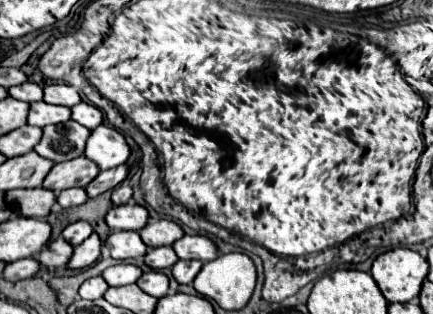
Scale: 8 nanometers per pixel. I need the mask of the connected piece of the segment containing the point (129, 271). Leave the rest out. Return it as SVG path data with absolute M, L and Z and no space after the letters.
M118 263L108 267L102 277L108 281L108 285L118 287L118 285L128 285L128 283L136 283L138 277L142 275L142 269L132 265L132 263Z

